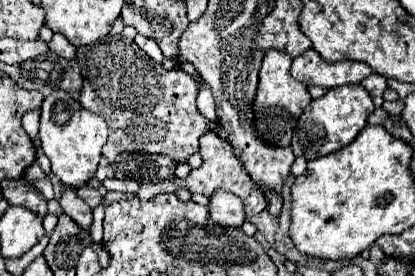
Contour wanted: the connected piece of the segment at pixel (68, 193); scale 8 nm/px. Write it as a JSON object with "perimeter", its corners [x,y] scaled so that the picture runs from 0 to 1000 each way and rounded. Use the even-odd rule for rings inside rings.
{"perimeter":[[[159,685],[145,714],[145,750],[159,779],[169,779],[198,830],[217,830],[222,808],[222,757],[183,707],[183,692]]]}

